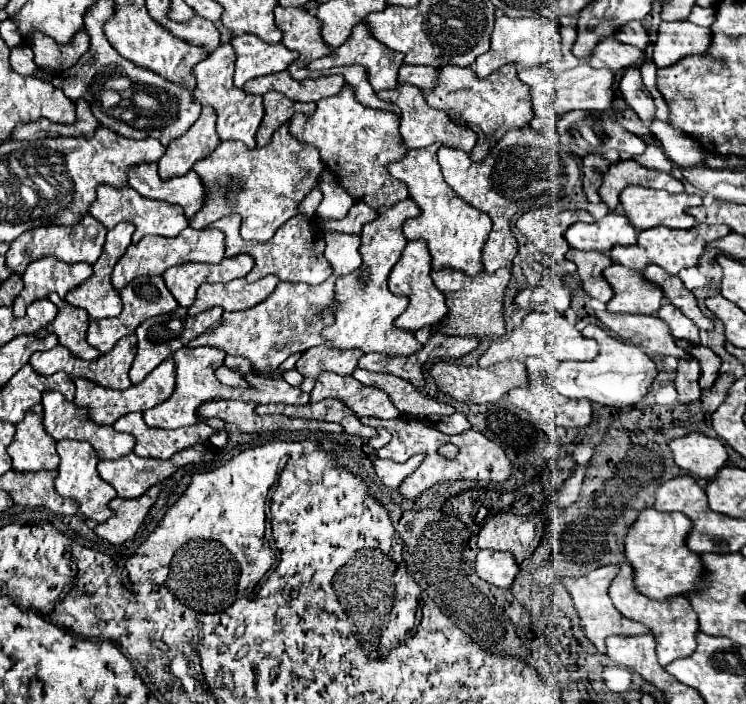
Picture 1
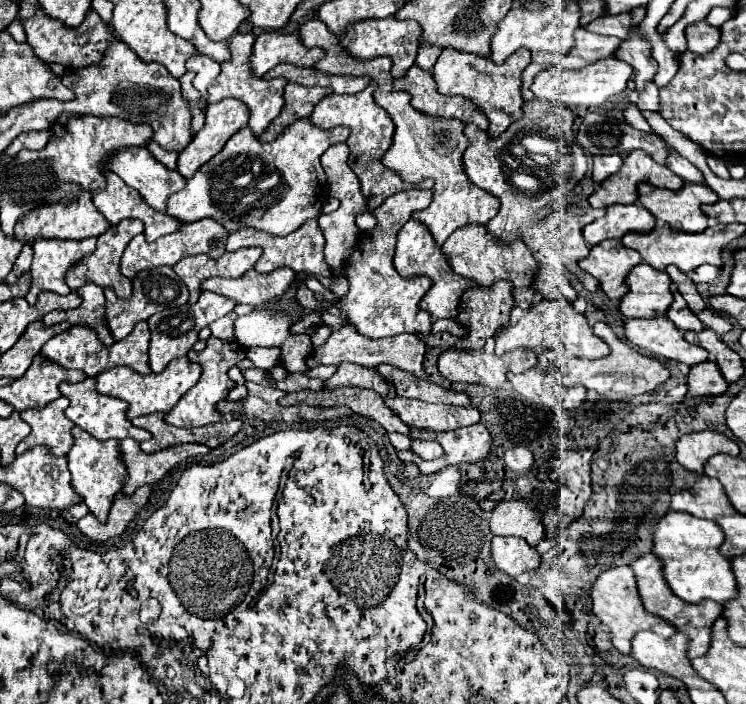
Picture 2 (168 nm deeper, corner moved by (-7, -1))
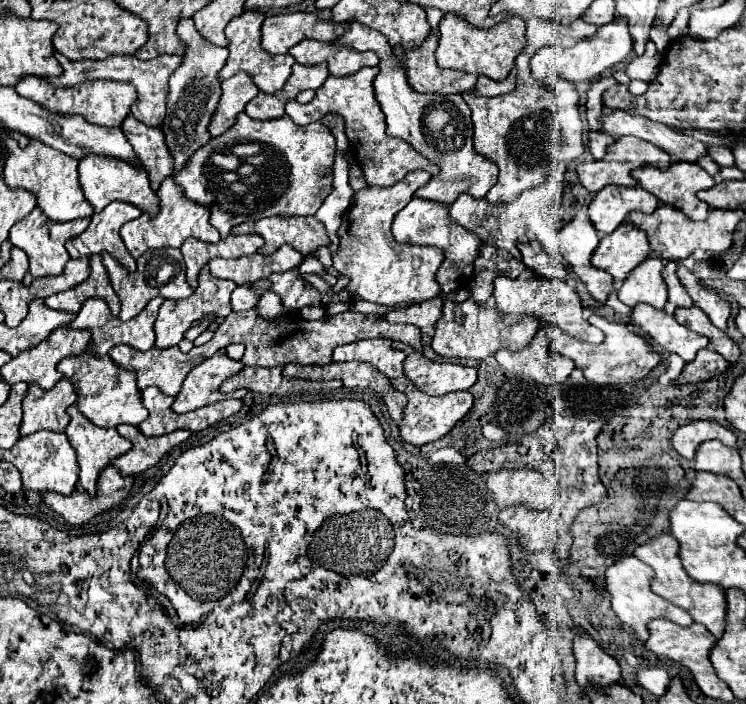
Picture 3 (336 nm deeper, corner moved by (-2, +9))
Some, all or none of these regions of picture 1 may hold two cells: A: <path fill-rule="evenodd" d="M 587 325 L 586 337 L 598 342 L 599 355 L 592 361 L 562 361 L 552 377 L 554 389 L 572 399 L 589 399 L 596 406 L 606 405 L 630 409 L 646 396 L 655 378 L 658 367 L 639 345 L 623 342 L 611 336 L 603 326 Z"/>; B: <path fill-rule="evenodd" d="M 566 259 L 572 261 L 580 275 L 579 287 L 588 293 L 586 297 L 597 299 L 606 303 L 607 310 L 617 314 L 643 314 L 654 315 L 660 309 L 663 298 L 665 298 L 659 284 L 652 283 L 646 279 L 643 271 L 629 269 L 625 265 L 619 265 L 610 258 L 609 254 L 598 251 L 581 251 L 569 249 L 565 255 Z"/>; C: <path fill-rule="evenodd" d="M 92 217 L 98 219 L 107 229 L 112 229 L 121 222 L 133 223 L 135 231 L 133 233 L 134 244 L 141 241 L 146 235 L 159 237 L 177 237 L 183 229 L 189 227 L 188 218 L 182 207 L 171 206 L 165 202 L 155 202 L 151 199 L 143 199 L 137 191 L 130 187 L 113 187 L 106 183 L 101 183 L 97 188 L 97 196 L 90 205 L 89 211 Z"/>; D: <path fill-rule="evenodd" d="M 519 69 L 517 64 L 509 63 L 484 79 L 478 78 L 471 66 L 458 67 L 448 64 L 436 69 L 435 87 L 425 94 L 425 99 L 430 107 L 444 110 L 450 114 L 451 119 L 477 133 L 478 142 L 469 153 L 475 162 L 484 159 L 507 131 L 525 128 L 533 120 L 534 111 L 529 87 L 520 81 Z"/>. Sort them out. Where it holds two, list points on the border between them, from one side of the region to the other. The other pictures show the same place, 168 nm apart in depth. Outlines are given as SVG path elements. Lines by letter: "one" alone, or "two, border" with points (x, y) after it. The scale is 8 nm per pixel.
A: one
B: two, border (615, 262), (602, 272), (613, 292), (612, 297), (606, 304)
C: one
D: one

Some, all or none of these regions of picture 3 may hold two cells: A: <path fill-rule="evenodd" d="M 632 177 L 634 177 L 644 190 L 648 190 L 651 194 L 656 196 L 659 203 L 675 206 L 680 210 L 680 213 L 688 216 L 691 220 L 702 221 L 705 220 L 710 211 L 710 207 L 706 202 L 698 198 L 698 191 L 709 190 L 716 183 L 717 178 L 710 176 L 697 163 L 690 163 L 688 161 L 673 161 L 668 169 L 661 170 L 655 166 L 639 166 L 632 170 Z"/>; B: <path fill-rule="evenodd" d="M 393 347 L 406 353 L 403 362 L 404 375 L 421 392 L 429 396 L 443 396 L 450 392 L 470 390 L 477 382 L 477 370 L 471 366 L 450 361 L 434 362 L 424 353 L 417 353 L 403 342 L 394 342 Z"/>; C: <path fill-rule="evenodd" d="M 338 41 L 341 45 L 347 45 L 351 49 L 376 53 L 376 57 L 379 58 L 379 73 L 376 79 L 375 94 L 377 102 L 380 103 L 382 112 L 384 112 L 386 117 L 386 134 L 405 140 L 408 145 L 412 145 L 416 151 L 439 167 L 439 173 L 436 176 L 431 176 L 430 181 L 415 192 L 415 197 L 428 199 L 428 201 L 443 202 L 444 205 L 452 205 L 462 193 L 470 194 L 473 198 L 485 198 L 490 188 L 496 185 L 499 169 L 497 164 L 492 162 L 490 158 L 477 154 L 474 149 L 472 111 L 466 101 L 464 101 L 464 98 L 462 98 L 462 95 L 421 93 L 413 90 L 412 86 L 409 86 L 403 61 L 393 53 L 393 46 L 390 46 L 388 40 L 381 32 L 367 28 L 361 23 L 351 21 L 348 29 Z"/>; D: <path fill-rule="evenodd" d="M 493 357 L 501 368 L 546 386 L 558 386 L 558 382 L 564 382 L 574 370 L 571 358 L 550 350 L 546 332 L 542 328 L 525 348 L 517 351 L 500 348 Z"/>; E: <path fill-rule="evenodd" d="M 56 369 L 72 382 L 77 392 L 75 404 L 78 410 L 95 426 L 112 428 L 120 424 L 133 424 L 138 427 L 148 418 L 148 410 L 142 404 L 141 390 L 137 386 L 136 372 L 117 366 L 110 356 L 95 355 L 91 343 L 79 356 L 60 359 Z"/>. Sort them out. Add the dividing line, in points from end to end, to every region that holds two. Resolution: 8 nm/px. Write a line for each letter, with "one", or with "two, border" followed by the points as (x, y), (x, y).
A: one
B: one
C: one
D: one
E: one

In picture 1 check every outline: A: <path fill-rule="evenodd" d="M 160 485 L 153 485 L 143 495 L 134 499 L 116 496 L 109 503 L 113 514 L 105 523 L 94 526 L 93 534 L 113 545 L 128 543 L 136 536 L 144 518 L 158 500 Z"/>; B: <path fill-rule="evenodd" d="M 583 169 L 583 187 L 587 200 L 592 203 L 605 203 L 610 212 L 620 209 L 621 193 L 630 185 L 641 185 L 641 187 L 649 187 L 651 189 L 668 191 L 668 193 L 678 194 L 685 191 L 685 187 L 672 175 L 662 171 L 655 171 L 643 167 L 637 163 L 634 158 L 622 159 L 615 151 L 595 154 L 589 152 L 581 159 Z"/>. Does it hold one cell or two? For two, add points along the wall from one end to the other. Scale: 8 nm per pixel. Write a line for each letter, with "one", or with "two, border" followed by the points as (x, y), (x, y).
A: one
B: two, border (621, 159), (617, 160), (602, 175), (602, 182), (597, 188), (597, 193), (601, 200)

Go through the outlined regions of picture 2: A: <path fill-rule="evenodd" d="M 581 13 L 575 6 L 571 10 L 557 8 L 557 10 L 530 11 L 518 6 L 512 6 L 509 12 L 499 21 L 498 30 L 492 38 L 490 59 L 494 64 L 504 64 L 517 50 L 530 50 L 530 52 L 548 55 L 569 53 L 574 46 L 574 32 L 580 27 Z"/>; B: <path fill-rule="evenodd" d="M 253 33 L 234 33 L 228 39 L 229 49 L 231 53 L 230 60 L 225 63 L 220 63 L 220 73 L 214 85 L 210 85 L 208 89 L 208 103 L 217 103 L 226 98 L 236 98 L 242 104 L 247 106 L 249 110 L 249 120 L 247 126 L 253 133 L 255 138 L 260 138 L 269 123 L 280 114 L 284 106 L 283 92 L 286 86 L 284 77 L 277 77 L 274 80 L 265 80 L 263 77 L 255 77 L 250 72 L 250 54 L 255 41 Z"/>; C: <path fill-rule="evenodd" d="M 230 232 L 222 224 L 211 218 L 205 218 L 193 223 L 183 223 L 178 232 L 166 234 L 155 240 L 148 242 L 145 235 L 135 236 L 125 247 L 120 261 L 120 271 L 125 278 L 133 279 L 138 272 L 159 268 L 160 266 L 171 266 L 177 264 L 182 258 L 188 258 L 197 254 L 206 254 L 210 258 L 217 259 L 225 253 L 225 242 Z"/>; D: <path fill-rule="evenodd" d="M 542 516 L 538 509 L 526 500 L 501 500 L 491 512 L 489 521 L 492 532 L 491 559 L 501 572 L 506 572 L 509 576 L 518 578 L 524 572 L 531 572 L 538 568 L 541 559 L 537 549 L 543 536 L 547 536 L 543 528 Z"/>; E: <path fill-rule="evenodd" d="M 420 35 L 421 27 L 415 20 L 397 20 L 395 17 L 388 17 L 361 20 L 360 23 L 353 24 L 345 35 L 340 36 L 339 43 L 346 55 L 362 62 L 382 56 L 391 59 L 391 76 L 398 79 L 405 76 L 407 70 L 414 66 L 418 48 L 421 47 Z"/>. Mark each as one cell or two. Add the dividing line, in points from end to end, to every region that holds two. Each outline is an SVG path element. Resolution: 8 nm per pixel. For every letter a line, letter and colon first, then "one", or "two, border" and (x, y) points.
A: one
B: one
C: one
D: two, border (493, 536), (513, 535), (522, 537), (530, 545), (536, 547)
E: one

